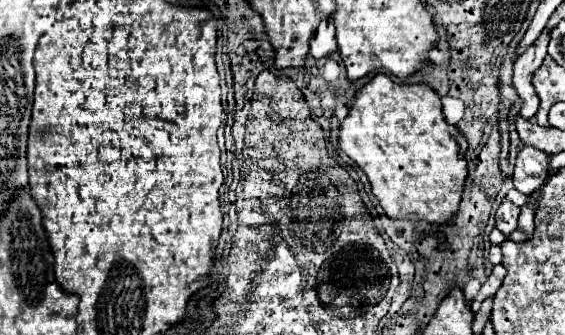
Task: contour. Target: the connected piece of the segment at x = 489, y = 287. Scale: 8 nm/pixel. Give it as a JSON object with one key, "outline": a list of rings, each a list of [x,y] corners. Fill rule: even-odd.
{"outline":[[[494,265],[494,269],[492,269],[492,273],[490,273],[488,281],[482,285],[482,289],[480,289],[478,297],[472,301],[472,313],[478,313],[478,307],[480,307],[480,303],[482,303],[484,299],[494,297],[494,293],[500,289],[500,285],[502,285],[504,277],[506,277],[506,269],[504,269],[502,265]]]}

